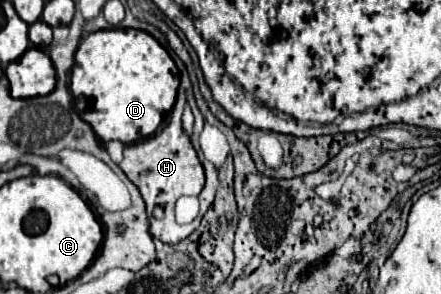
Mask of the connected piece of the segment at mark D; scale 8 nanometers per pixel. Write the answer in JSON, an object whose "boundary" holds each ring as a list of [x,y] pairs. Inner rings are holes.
{"boundary":[[[104,29],[90,33],[82,39],[70,77],[70,91],[74,97],[74,107],[80,117],[92,125],[94,133],[106,143],[118,139],[122,143],[140,143],[154,135],[166,111],[172,109],[178,89],[178,67],[170,53],[150,35],[138,29]]]}

